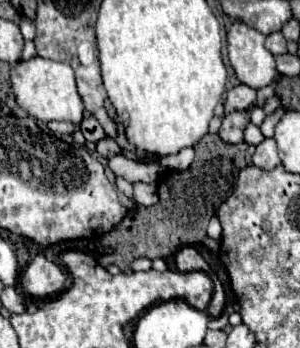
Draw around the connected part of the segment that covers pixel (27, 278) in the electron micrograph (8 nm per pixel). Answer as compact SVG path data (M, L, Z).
M39 254L21 274L19 284L27 294L43 298L61 292L66 280L67 276L59 266Z

